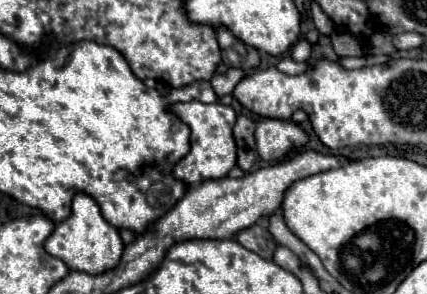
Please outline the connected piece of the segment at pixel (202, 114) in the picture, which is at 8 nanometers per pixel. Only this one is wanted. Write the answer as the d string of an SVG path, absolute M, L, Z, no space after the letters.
M175 102L169 104L169 112L179 116L191 130L191 150L185 158L181 158L173 166L173 178L181 180L185 186L193 186L197 182L209 178L223 178L237 162L235 154L235 140L233 140L233 124L235 124L235 110L231 106L203 104L203 102Z

